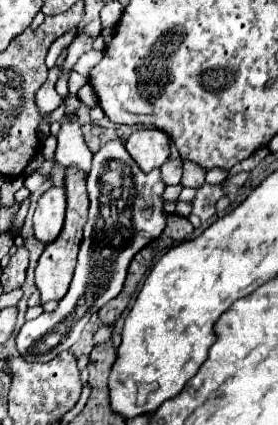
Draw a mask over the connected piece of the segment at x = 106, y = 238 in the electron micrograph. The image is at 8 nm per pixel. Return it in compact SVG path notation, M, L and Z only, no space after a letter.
M115 139L93 155L93 167L87 177L89 219L83 227L77 267L67 295L59 301L57 311L41 313L37 319L25 321L17 333L17 351L25 361L47 363L61 351L67 351L79 339L89 317L107 301L119 295L131 259L155 241L165 229L165 211L161 195L165 183L159 169L143 173L127 153L123 141Z

